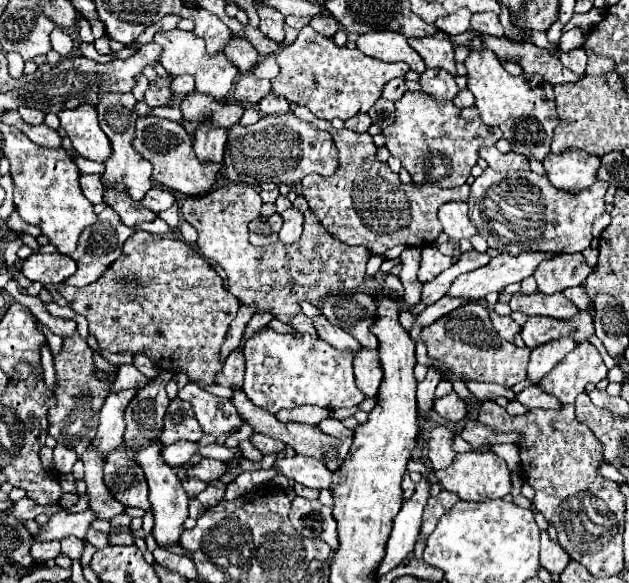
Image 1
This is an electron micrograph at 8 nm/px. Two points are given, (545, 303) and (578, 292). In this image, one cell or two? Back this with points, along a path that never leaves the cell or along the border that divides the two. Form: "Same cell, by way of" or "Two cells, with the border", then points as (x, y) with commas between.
Two cells, with the border (563, 292), (564, 296), (566, 296), (568, 300), (571, 300), (579, 309)

